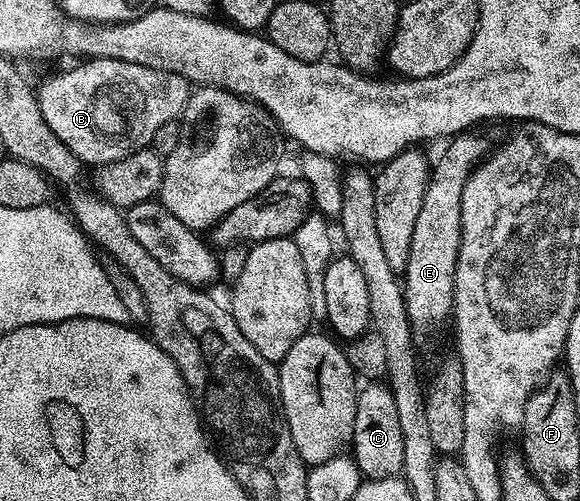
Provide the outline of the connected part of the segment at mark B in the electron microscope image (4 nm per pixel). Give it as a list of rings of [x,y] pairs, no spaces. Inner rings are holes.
[[[91,57],[82,60],[74,69],[57,73],[42,83],[36,90],[37,102],[47,127],[86,166],[104,167],[123,159],[140,149],[150,148],[155,131],[163,123],[177,121],[185,112],[191,96],[191,82],[183,75],[171,71],[155,71],[139,63],[123,63],[119,59]]]

